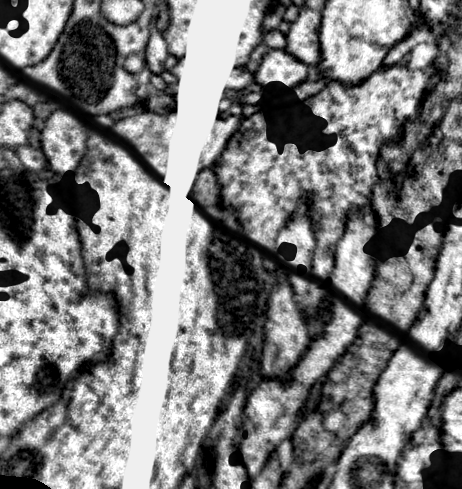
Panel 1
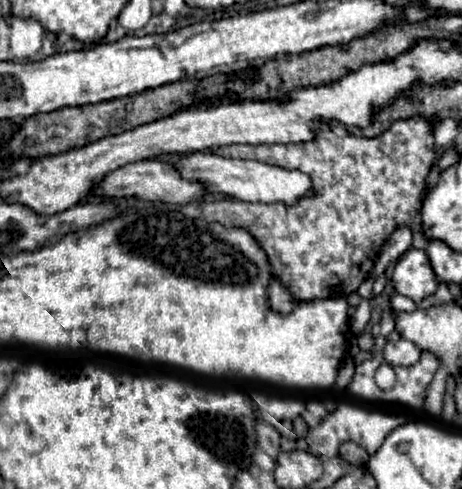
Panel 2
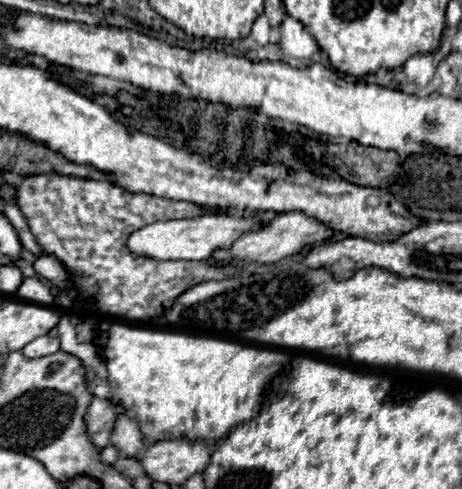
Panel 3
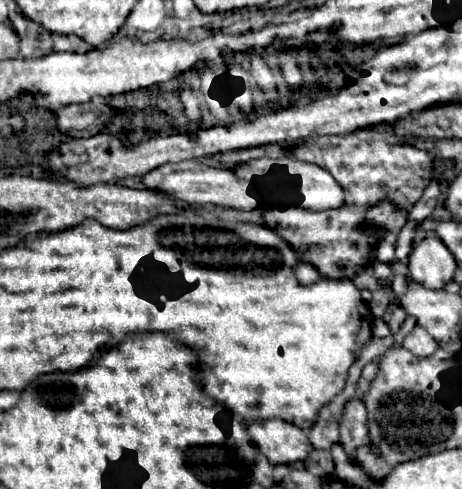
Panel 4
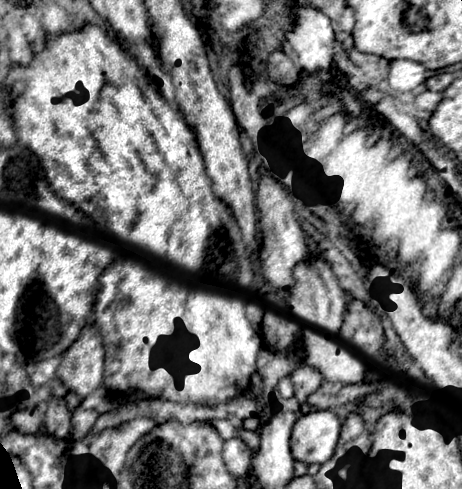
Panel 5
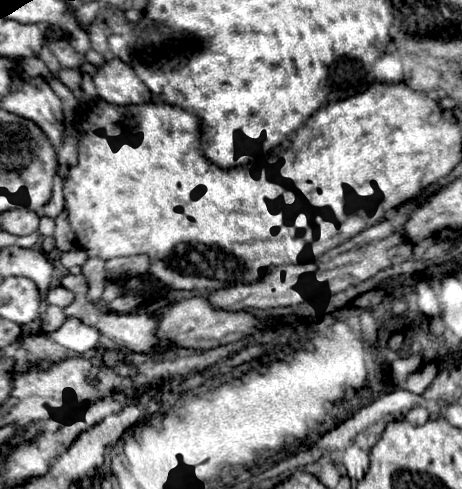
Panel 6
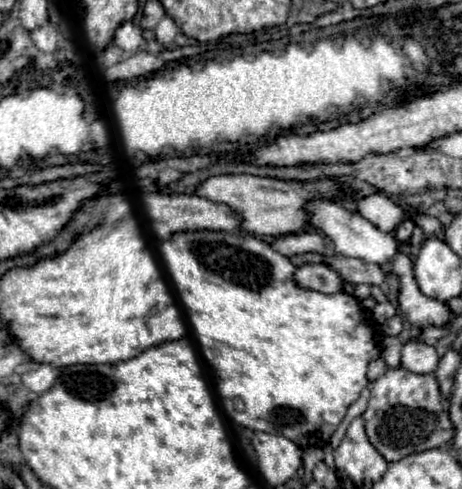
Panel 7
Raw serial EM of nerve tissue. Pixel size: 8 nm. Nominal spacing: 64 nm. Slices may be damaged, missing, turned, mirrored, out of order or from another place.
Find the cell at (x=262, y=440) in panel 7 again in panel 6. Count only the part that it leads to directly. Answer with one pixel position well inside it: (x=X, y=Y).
(x=116, y=83)

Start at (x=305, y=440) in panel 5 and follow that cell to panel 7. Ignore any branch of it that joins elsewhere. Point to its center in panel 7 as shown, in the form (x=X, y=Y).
(x=439, y=271)

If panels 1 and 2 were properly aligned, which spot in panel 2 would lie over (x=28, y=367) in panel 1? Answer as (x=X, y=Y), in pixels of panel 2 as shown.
(x=68, y=388)

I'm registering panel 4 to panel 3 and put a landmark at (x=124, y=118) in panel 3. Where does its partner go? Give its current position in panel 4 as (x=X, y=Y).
(x=335, y=75)

